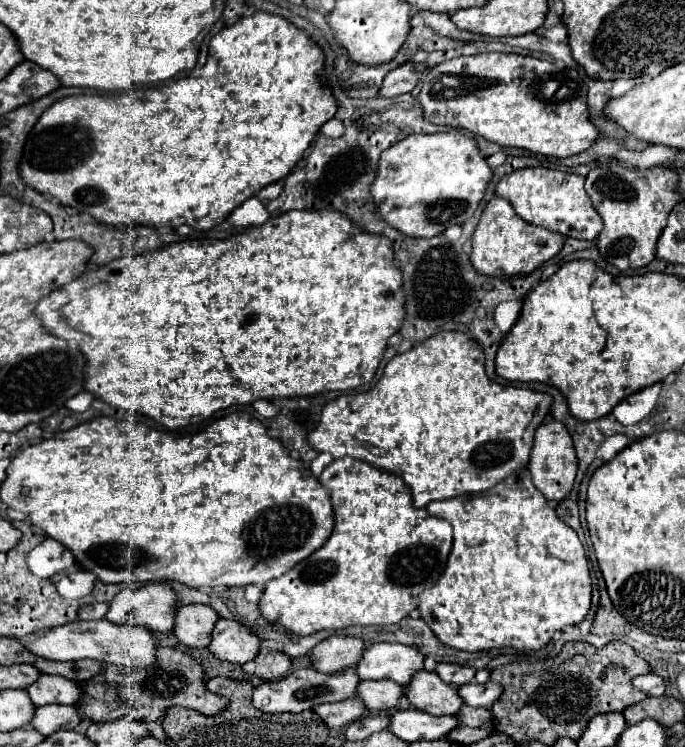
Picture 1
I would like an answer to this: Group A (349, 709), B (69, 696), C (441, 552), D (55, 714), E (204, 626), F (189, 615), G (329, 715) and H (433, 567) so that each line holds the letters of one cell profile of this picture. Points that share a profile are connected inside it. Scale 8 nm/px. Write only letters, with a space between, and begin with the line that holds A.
A G
B
C H
D
E F

